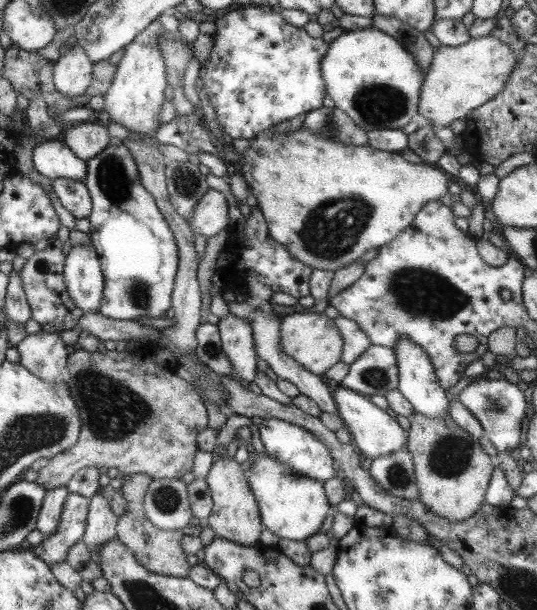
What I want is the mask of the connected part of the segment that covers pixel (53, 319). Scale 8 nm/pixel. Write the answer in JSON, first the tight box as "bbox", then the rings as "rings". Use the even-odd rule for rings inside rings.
{"bbox":[18,234,82,333],"rings":[[[56,234],[49,239],[47,247],[34,254],[26,260],[23,267],[18,272],[21,280],[21,286],[31,317],[40,326],[43,332],[62,333],[65,330],[71,330],[79,321],[82,312],[79,311],[73,302],[68,298],[65,291],[65,284],[62,280],[62,269],[64,266],[64,255],[61,250],[62,244],[56,238]]]}

